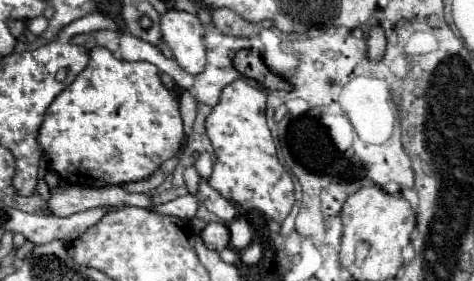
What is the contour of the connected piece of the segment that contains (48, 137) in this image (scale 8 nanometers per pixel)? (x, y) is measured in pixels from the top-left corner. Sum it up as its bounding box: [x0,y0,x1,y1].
[39,47,183,217]

